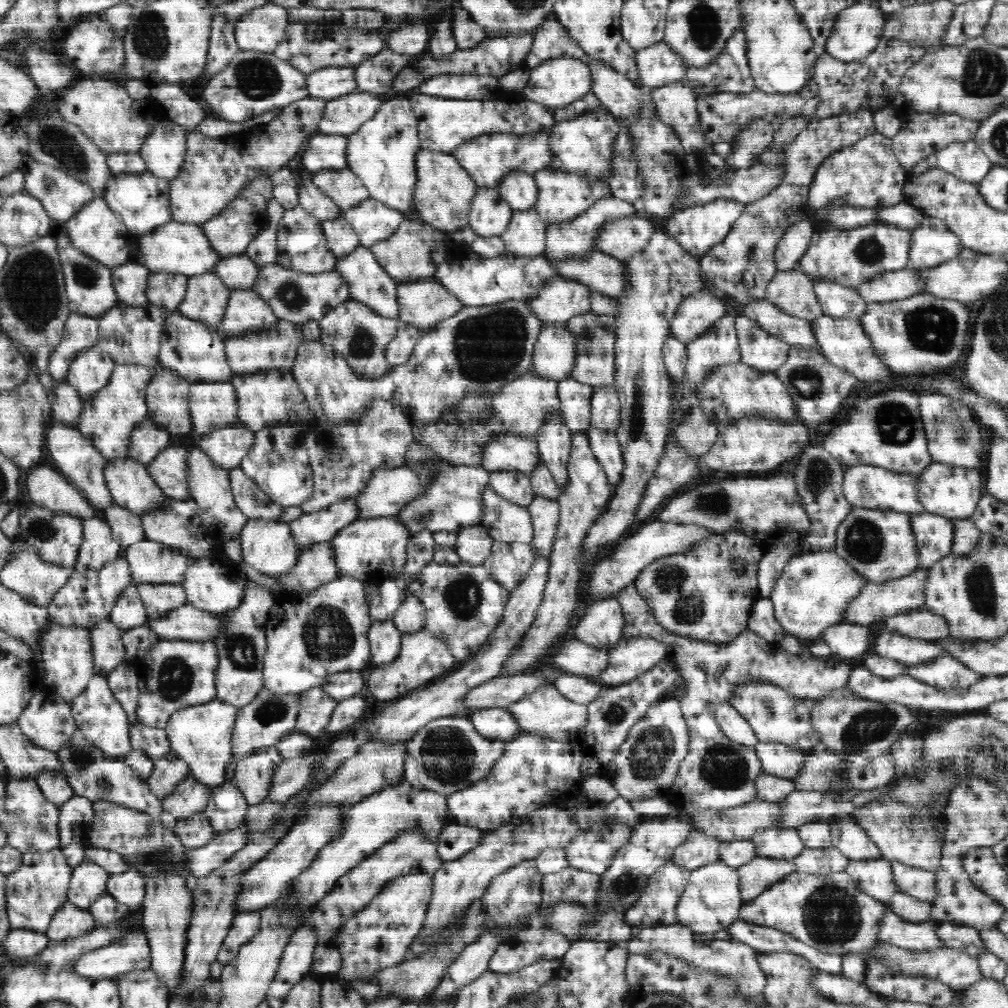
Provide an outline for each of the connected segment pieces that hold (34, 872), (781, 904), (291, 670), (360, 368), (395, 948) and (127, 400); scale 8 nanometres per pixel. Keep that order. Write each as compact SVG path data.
M60 849L24 853L20 868L6 875L6 914L10 926L45 933L56 911L68 901L72 870Z
M796 870L754 900L743 902L738 918L758 926L776 927L820 952L844 956L848 952L862 953L877 944L882 916L888 908L888 903L858 889L845 870L829 875Z
M336 577L306 593L286 594L271 606L265 624L267 651L263 673L266 689L285 695L320 687L335 672L361 670L371 662L369 599L362 580Z
M348 300L319 320L319 336L347 361L354 374L364 379L377 379L392 370L385 350L401 325L400 318L380 316L366 304Z
M408 874L406 876L400 876L398 878L392 879L391 882L386 885L362 910L354 913L354 916L351 916L341 928L341 932L337 940L339 943L335 946L338 949L338 952L341 956L341 967L339 968L337 979L343 982L345 985L348 983L366 983L370 981L372 976L382 970L382 968L390 968L398 963L404 961L404 958L408 955L408 946L411 942L419 936L422 925L424 924L424 919L426 918L426 911L432 896L432 876L429 874Z
M115 364L112 377L108 381L108 384L83 399L82 402L82 414L78 416L75 428L82 433L82 435L88 437L92 441L92 445L104 455L107 459L120 459L128 457L128 446L130 446L130 434L132 430L136 428L142 420L148 417L148 407L146 402L146 386L148 382L155 376L155 370L158 368L152 366L143 366L142 364Z

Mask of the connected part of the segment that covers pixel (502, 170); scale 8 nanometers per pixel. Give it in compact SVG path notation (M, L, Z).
M538 132L534 136L516 136L514 134L482 135L474 140L460 144L452 155L460 161L462 168L479 187L496 187L500 180L510 172L524 172L534 176L536 172L550 167L553 152L549 145L549 132Z

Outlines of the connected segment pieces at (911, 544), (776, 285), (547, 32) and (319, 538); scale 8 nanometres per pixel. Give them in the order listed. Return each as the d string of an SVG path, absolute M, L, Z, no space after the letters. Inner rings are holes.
M853 508L850 514L846 516L844 522L836 530L836 544L834 551L848 564L854 571L866 577L868 583L885 583L903 576L908 576L918 569L918 551L916 550L916 541L912 533L911 516L905 512L880 511L871 509Z
M799 269L778 271L768 284L764 300L775 305L781 311L809 321L814 321L815 319L818 319L819 316L823 315L821 304L817 300L814 291L814 281L807 274L802 273Z
M550 14L532 33L534 35L533 46L526 62L526 67L530 69L550 59L564 56L571 56L575 59L586 57L584 50L572 39L554 14Z
M348 497L344 502L330 504L324 510L302 513L296 520L289 522L289 527L294 541L300 543L300 552L302 552L314 543L332 540L340 530L360 518L357 500Z

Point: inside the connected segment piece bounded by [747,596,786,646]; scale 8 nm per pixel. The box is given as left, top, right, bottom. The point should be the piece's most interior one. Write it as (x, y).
(762, 621)

